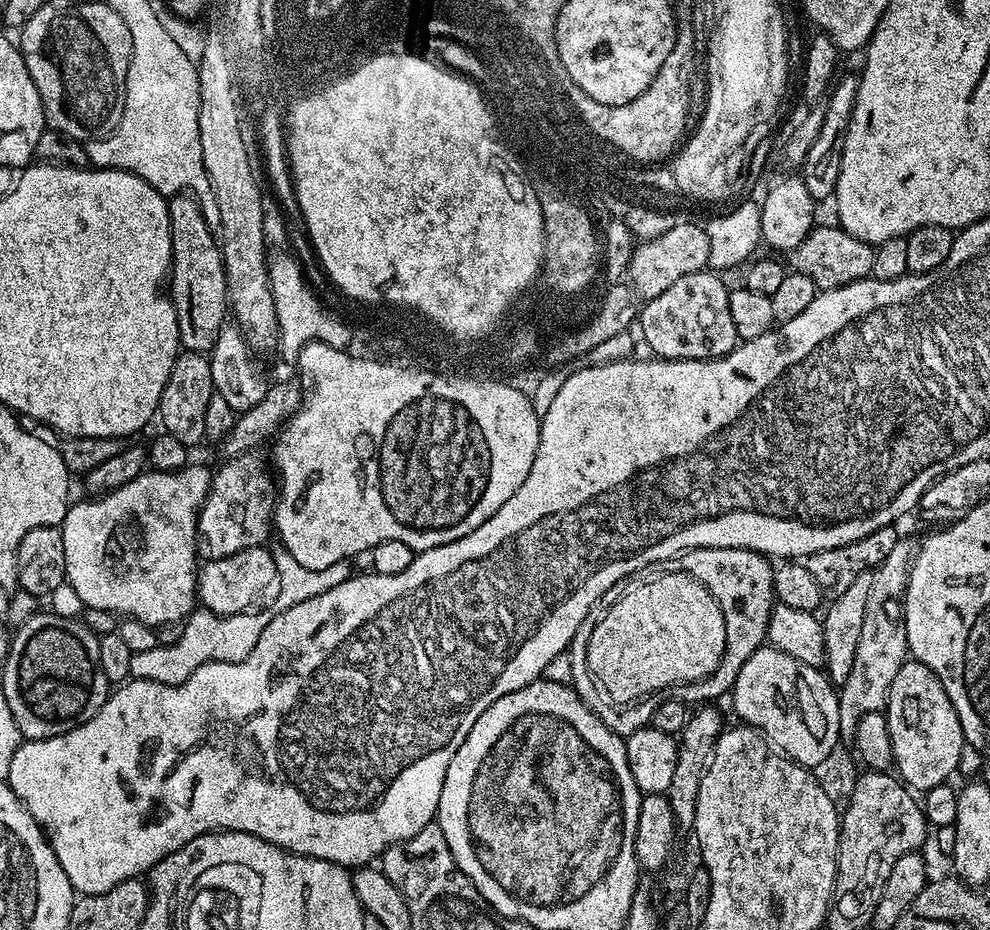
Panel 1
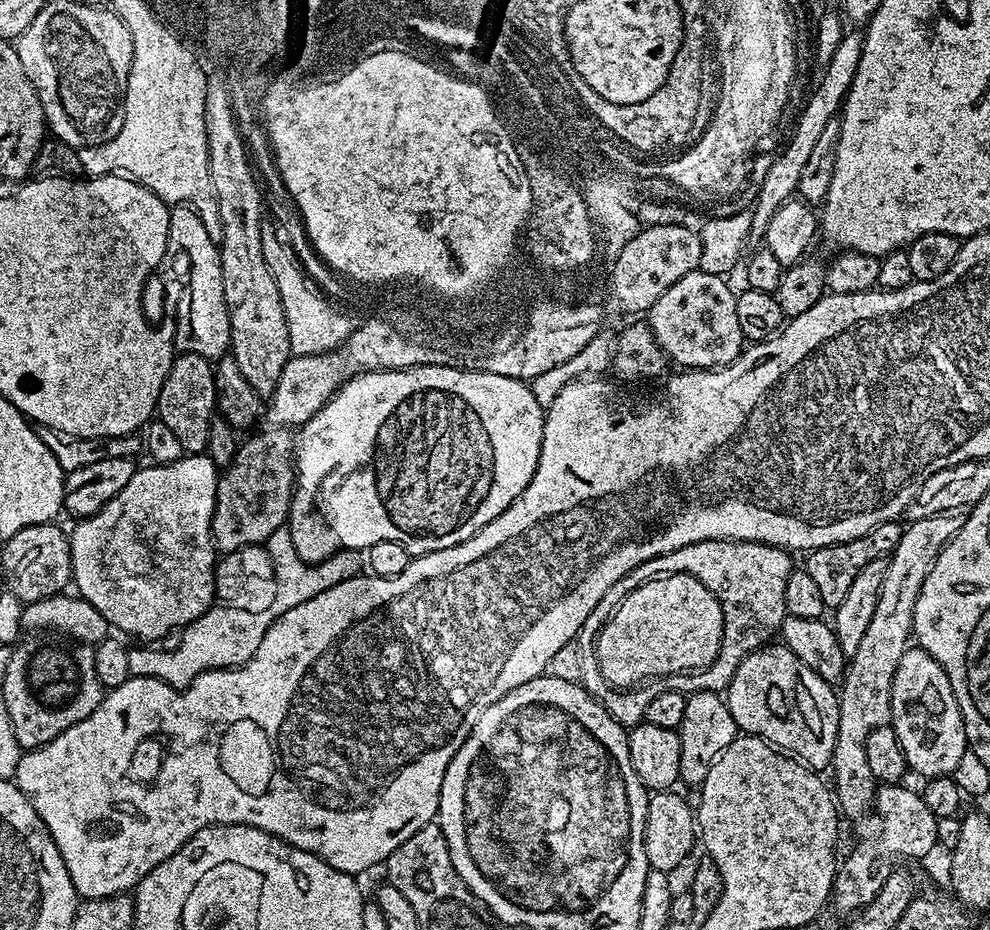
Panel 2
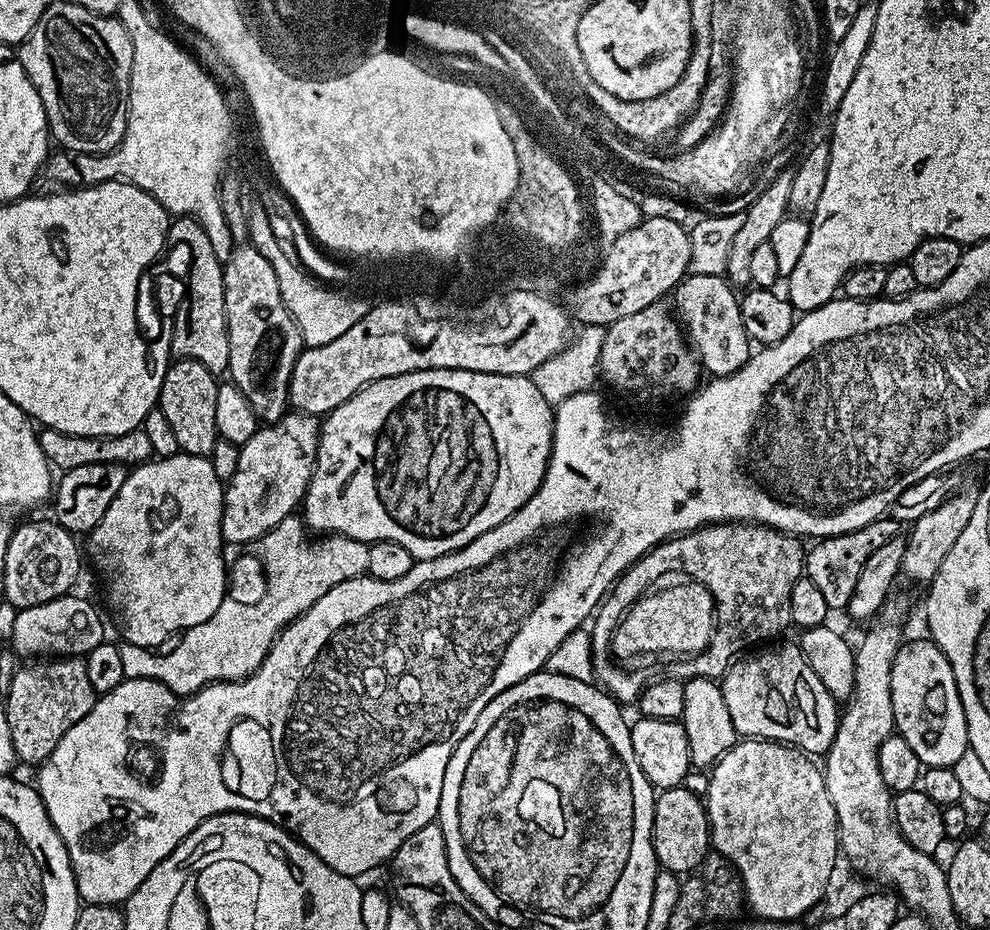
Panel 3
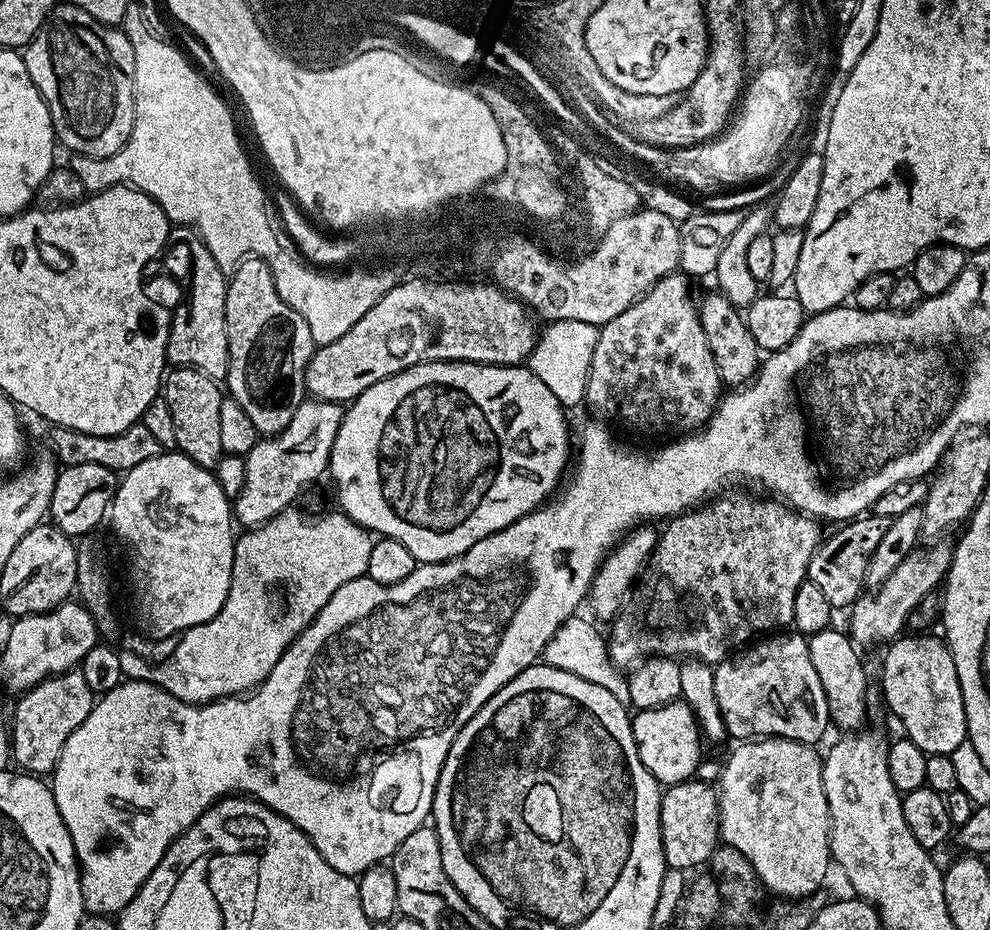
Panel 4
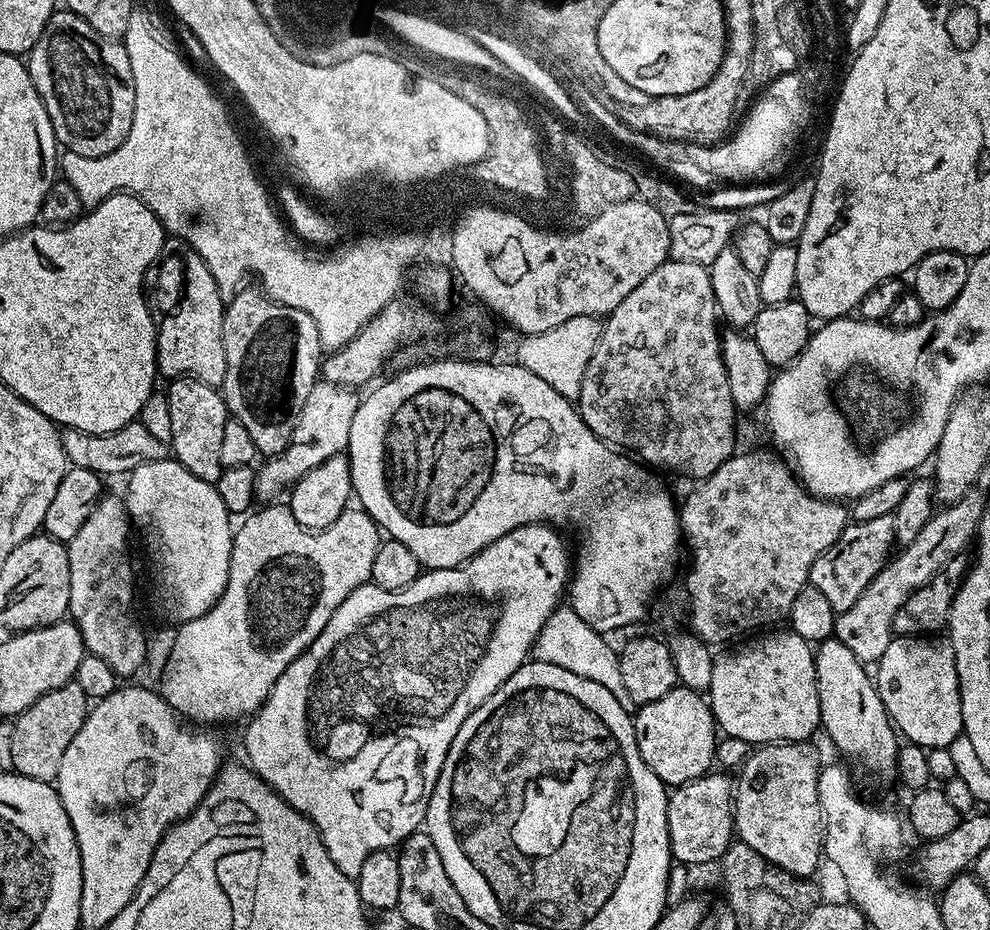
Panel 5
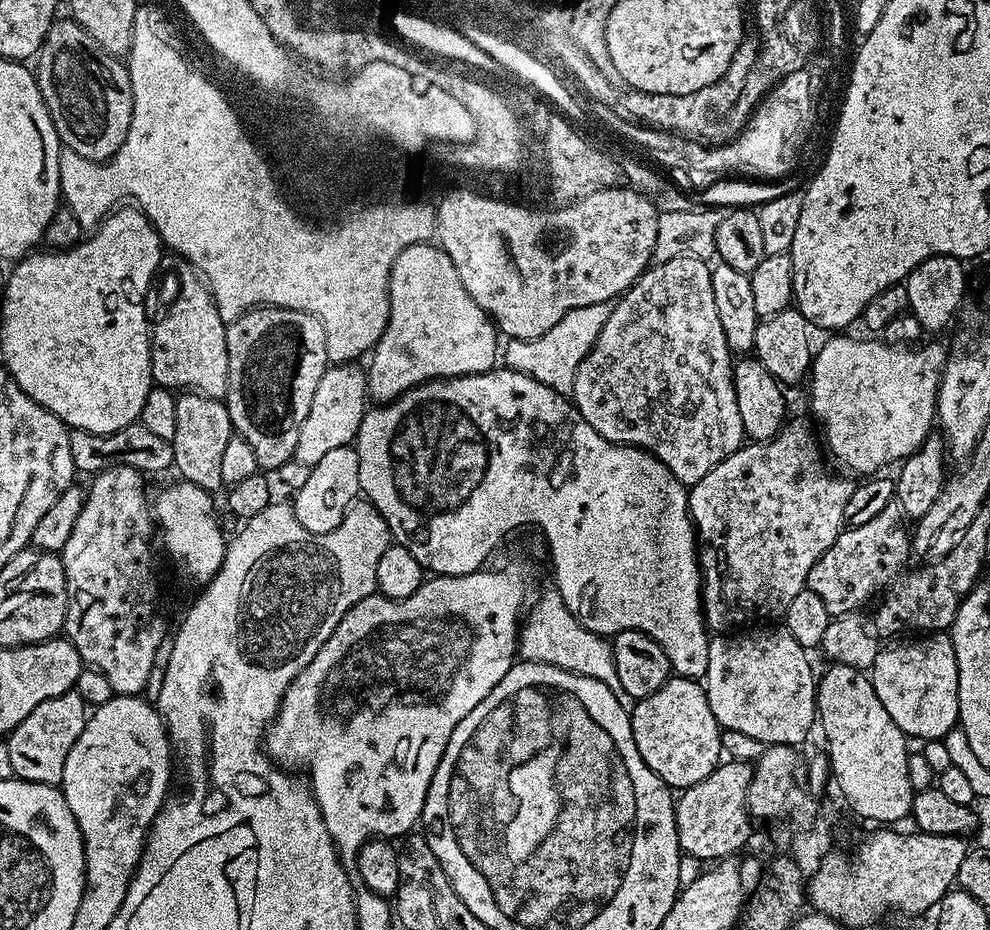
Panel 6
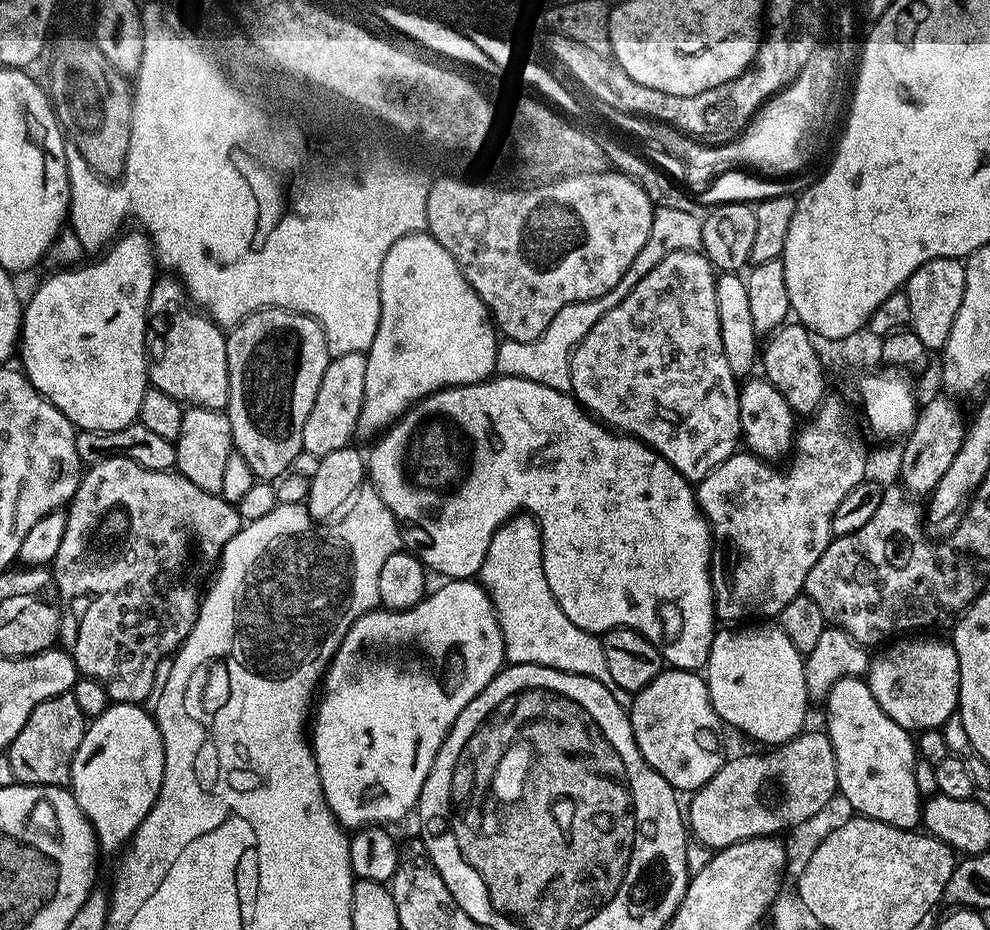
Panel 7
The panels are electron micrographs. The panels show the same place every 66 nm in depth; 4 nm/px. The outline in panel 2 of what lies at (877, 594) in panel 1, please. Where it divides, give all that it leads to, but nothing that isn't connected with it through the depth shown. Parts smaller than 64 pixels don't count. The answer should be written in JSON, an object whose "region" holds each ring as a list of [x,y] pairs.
{"region":[[[939,512],[930,518],[911,521],[901,531],[898,546],[887,557],[886,578],[882,578],[882,590],[878,594],[878,606],[874,606],[874,618],[862,637],[858,650],[847,661],[844,678],[838,685],[837,740],[830,765],[830,773],[836,779],[834,799],[839,811],[852,820],[860,820],[874,808],[878,781],[870,774],[866,759],[866,738],[875,728],[880,728],[892,719],[892,687],[898,662],[913,639],[912,619],[914,602],[922,590],[926,574],[934,566],[938,554],[962,530],[965,513]]]}

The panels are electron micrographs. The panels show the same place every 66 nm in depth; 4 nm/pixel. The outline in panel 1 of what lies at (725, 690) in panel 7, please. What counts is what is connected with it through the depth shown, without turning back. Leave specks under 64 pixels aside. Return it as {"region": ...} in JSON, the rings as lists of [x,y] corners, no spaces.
{"region":[[[765,644],[738,672],[730,701],[745,725],[755,728],[789,759],[812,770],[832,753],[839,742],[839,693],[821,670]]]}

